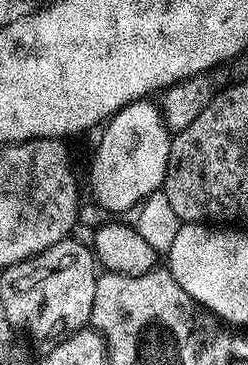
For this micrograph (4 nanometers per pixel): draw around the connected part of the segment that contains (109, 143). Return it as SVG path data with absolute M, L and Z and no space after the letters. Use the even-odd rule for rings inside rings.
M147 98L133 101L106 121L102 129L103 137L91 166L91 188L96 202L111 214L123 214L119 212L127 212L131 207L132 211L163 187L172 133L163 120L160 105L151 102Z

